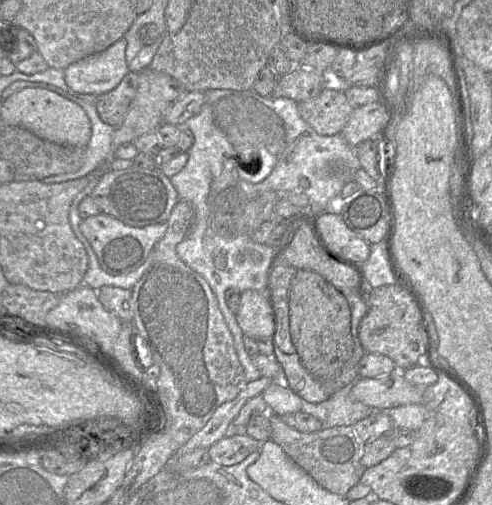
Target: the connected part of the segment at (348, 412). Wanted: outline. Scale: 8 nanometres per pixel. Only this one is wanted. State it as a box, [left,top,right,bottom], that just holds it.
[301,382,378,428]

